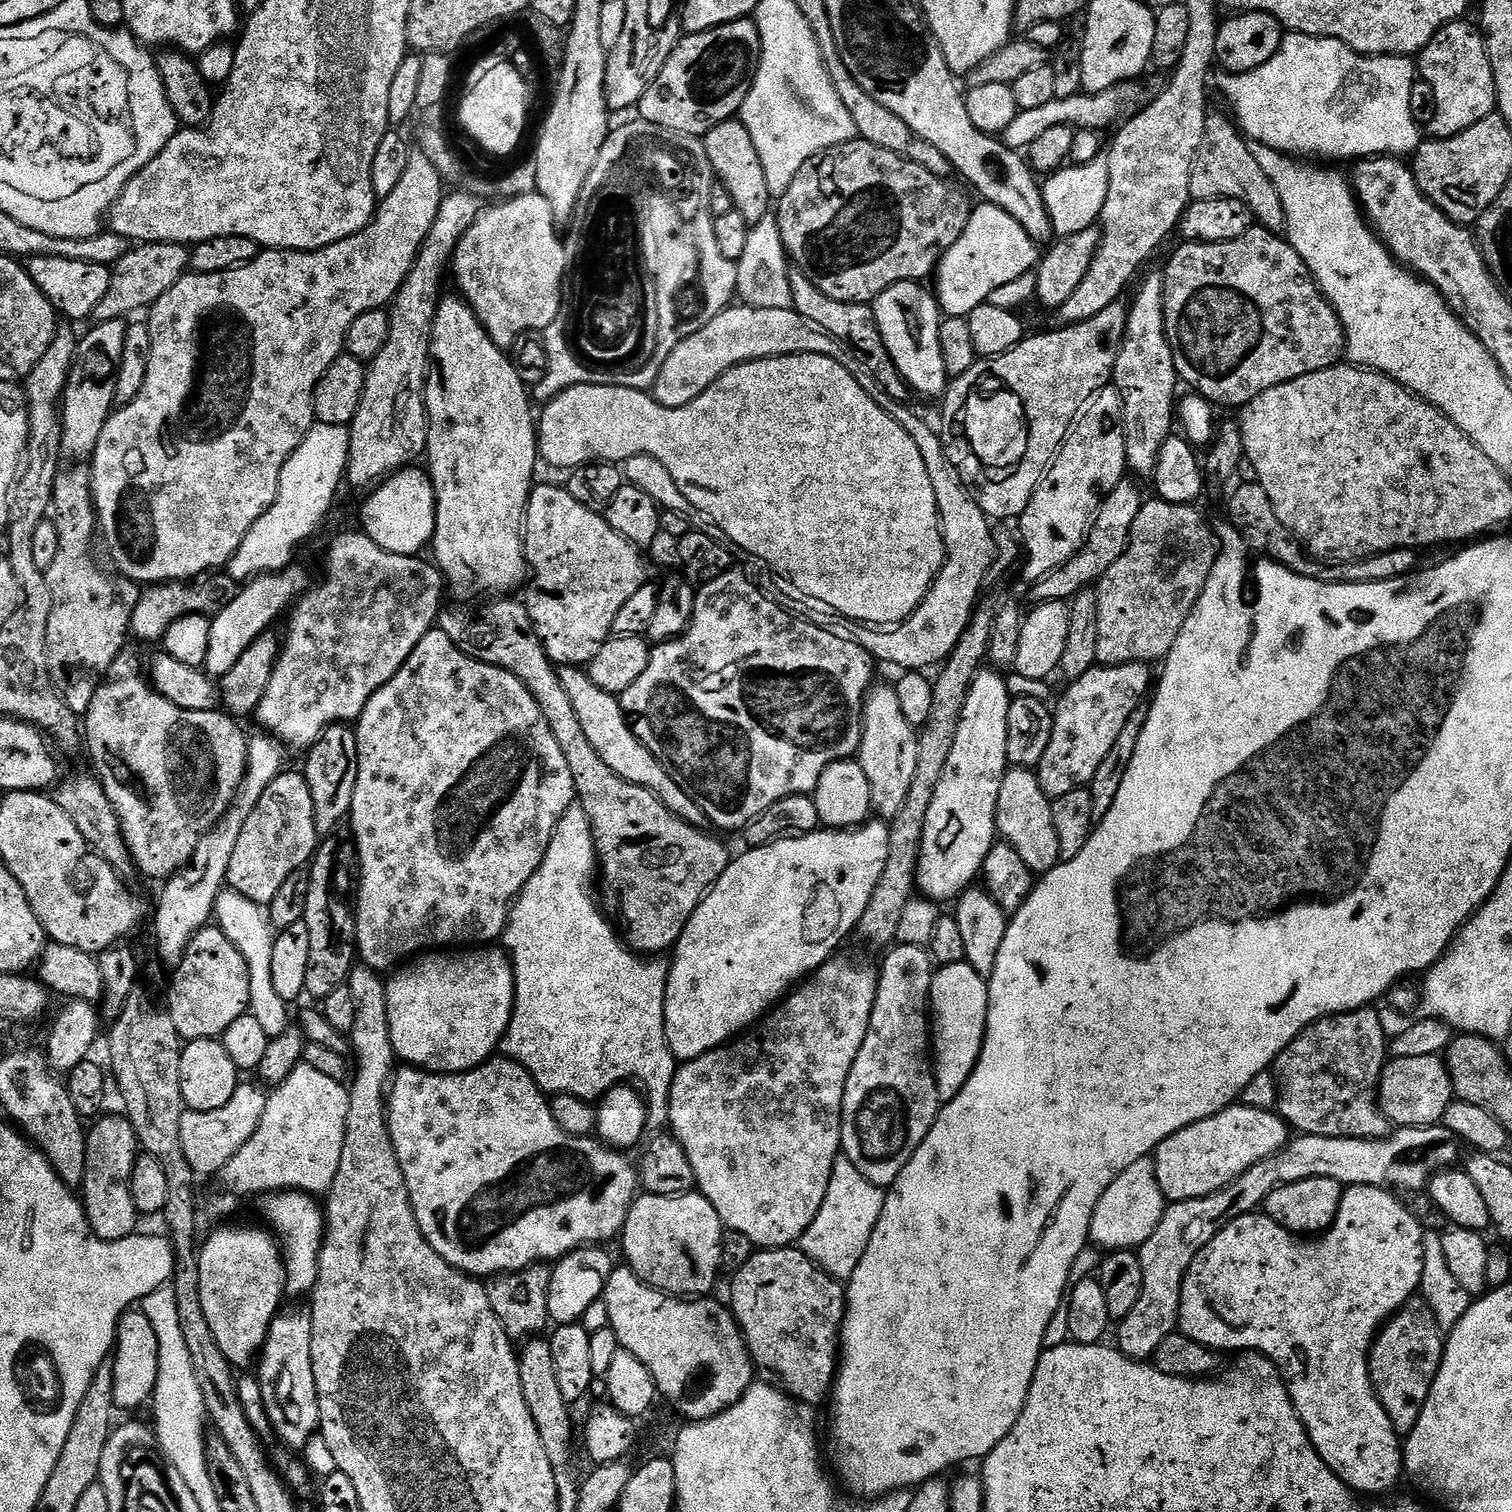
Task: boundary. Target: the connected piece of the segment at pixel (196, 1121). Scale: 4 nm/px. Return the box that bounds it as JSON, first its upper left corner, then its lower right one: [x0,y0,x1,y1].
[180,1083,268,1177]

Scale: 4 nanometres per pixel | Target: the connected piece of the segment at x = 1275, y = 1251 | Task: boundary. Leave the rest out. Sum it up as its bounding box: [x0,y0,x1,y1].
[1178,1184,1425,1498]

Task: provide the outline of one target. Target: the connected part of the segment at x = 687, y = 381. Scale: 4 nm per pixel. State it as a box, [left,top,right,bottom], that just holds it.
[538,306,973,670]

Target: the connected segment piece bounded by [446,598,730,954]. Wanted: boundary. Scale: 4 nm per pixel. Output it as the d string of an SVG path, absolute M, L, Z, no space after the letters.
M496 598L493 604L488 604L480 613L472 612L469 616L461 618L457 624L447 625L446 631L452 640L458 647L464 651L468 656L474 657L475 660L481 660L487 664L493 664L498 666L502 670L510 670L510 674L514 674L514 678L518 678L523 684L528 687L530 694L534 694L534 698L538 702L538 706L542 710L542 714L546 718L546 722L550 726L550 730L554 734L554 738L558 738L558 746L562 746L562 754L566 754L566 763L570 765L570 774L574 778L574 786L576 787L576 795L578 797L578 803L584 807L586 814L588 815L588 821L592 827L592 837L596 843L596 854L598 857L598 876L602 881L604 879L604 896L602 892L602 900L605 905L613 904L616 907L618 915L624 919L624 924L628 929L623 929L622 936L626 941L629 948L634 952L641 954L664 954L669 950L675 949L677 942L680 941L680 935L682 930L686 926L686 922L690 922L690 918L694 914L694 910L700 901L704 899L705 892L710 891L714 885L718 882L718 878L726 870L726 866L730 862L730 855L728 856L728 848L719 840L716 836L711 836L710 833L704 832L703 827L695 824L688 824L679 816L674 814L670 809L666 807L663 802L650 791L649 788L643 788L637 784L632 784L628 780L624 780L618 774L614 774L614 770L610 770L610 766L606 766L606 762L602 762L602 758L598 758L598 754L594 750L594 746L590 746L590 741L587 740L586 734L582 731L582 722L578 722L578 714L574 714L574 706L570 702L570 698L566 694L566 689L562 687L560 681L560 673L557 665L553 664L551 658L546 654L546 650L542 646L542 642L538 638L538 634L534 630L532 625L532 619L528 613L527 607L523 603L520 604L516 598Z

